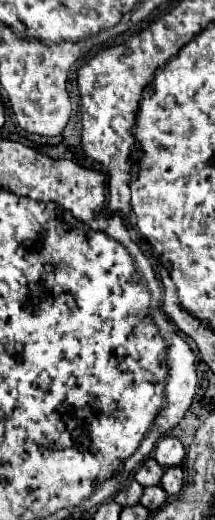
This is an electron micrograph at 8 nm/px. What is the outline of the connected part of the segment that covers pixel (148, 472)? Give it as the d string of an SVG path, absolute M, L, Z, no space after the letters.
M147 458L143 462L143 468L137 470L135 474L135 480L141 484L141 486L159 486L161 482L161 476L163 476L163 468L153 460L153 458Z

